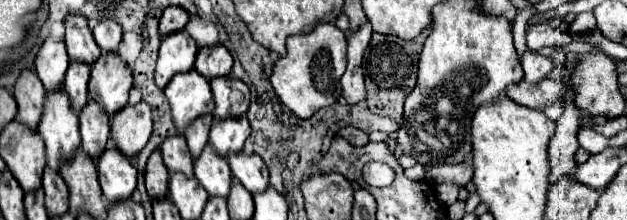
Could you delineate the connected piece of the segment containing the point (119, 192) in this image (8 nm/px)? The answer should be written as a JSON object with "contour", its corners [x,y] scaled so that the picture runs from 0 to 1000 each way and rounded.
{"contour":[[[169,673],[156,718],[156,809],[172,918],[207,900],[217,855],[217,764],[191,682]]]}

